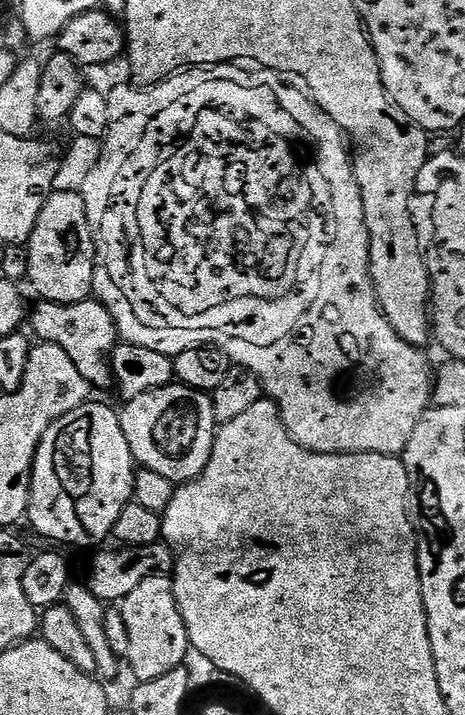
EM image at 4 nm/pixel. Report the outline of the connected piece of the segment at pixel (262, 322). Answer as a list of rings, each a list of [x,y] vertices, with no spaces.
[[[235,63],[218,64],[215,66],[196,66],[191,70],[181,70],[161,80],[159,84],[154,84],[150,88],[139,86],[127,86],[128,88],[116,88],[113,92],[107,93],[108,105],[110,106],[110,123],[108,132],[104,135],[98,166],[90,170],[90,175],[86,178],[86,186],[82,189],[85,202],[85,210],[88,215],[89,226],[95,233],[96,241],[96,274],[93,278],[93,289],[95,299],[107,306],[110,314],[116,323],[116,330],[121,341],[138,346],[146,346],[146,350],[158,350],[158,354],[166,354],[175,358],[182,354],[182,350],[197,346],[212,346],[217,343],[216,336],[221,336],[224,341],[219,341],[218,346],[233,360],[237,365],[251,365],[251,360],[256,360],[260,356],[260,340],[268,347],[268,352],[273,356],[272,364],[272,392],[270,399],[280,405],[280,417],[286,426],[286,430],[306,450],[311,452],[321,452],[322,454],[386,454],[387,456],[400,456],[406,450],[410,442],[410,434],[414,434],[414,426],[428,411],[432,398],[432,386],[434,383],[433,365],[428,365],[428,360],[423,356],[419,347],[410,345],[396,333],[394,326],[384,317],[384,312],[380,308],[380,303],[374,290],[372,281],[372,263],[370,262],[370,246],[368,245],[368,227],[364,221],[364,207],[362,206],[362,194],[356,181],[356,175],[352,169],[352,158],[349,145],[346,143],[345,133],[340,131],[340,127],[329,118],[325,112],[320,111],[320,107],[312,101],[307,91],[295,88],[292,84],[283,84],[283,79],[269,74],[264,70],[252,70],[247,72],[247,67],[237,66]]]

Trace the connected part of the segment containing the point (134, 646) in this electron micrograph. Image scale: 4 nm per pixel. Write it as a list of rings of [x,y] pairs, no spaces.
[[[157,574],[146,578],[146,582],[141,582],[135,590],[126,594],[124,600],[119,601],[118,607],[130,633],[130,654],[126,657],[126,664],[132,667],[133,674],[137,676],[135,679],[143,682],[177,671],[190,653],[190,645],[174,594],[172,576]]]

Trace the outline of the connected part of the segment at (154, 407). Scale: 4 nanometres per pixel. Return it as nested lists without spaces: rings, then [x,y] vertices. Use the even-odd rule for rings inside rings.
[[[173,382],[165,388],[138,394],[138,398],[123,406],[125,408],[121,407],[118,412],[122,434],[126,434],[132,459],[140,468],[162,474],[162,478],[177,486],[196,480],[204,473],[212,457],[218,427],[209,393]]]

